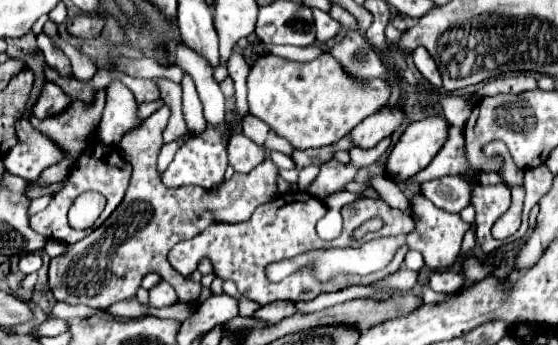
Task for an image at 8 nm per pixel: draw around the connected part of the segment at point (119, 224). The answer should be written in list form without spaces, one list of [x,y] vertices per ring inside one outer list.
[[[161,106],[155,114],[143,120],[139,128],[123,136],[119,142],[119,152],[133,166],[131,184],[125,192],[123,204],[119,204],[107,222],[103,222],[83,240],[69,244],[65,254],[51,258],[49,288],[59,302],[107,308],[113,302],[135,298],[141,280],[149,272],[161,274],[183,302],[191,302],[201,294],[201,284],[175,272],[175,268],[167,262],[169,250],[181,240],[195,238],[199,232],[203,232],[203,228],[215,222],[245,222],[251,218],[257,206],[277,196],[275,178],[279,170],[269,156],[249,174],[233,174],[233,178],[223,182],[219,190],[205,190],[199,186],[165,188],[157,172],[157,154],[163,146],[161,132],[165,130],[169,116],[169,106]]]

